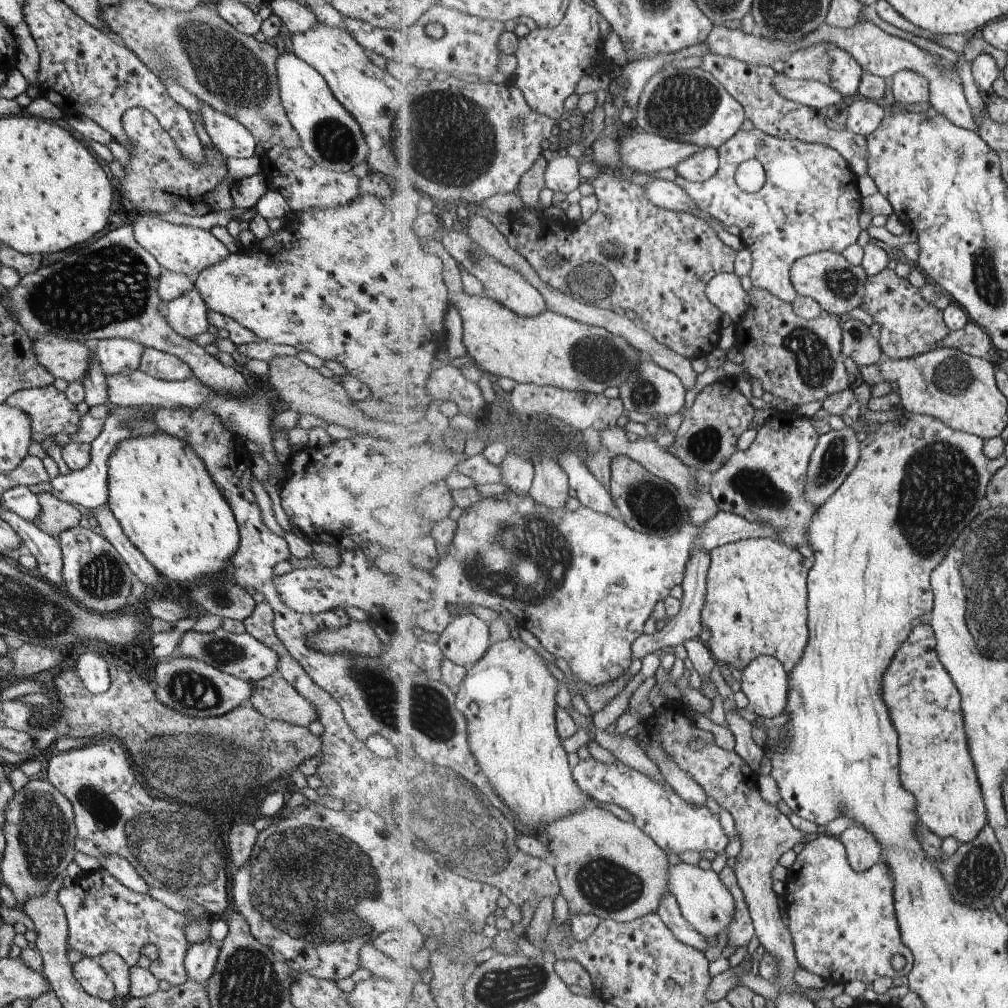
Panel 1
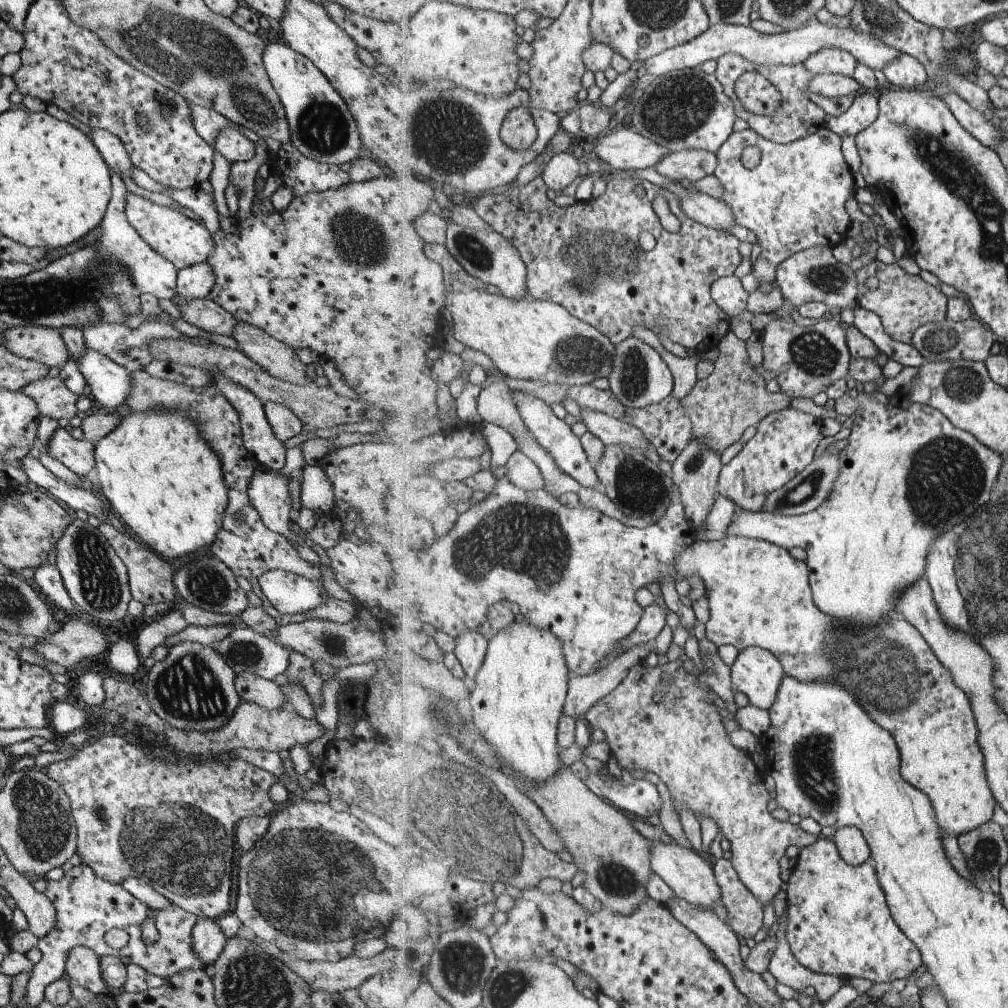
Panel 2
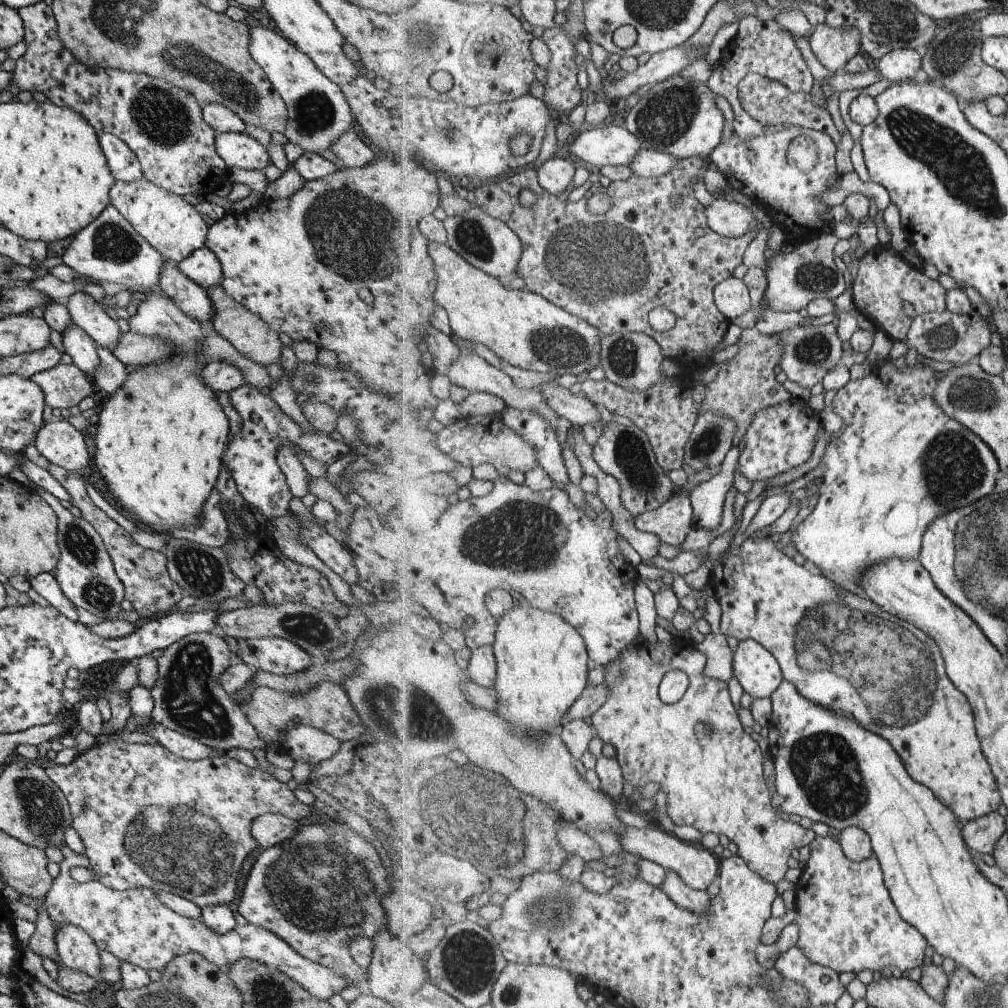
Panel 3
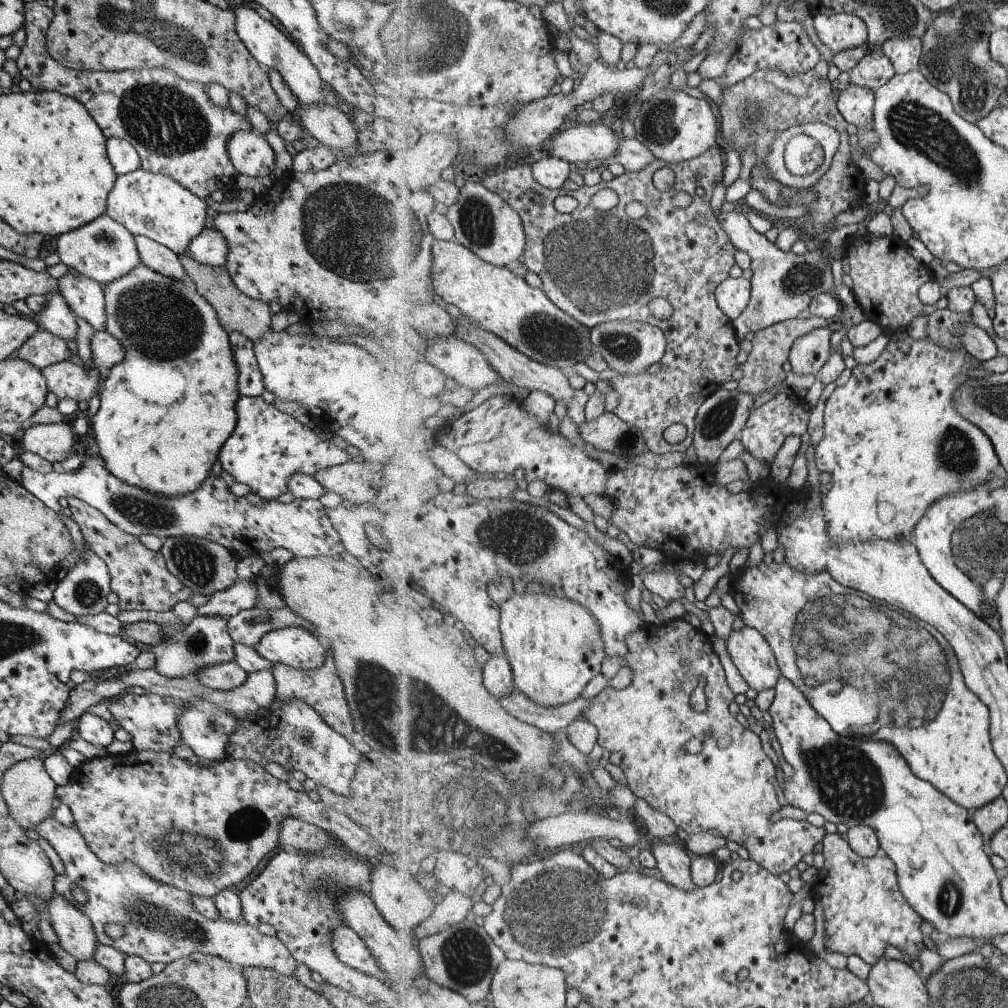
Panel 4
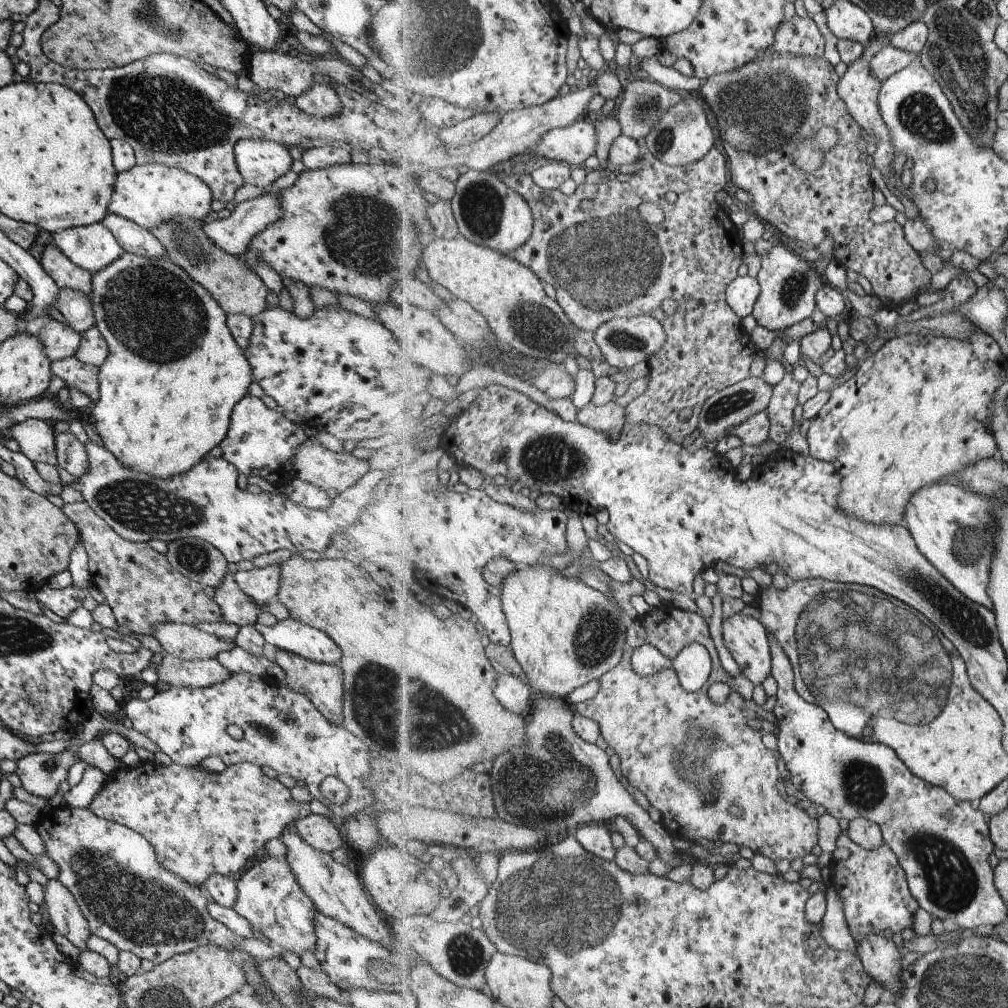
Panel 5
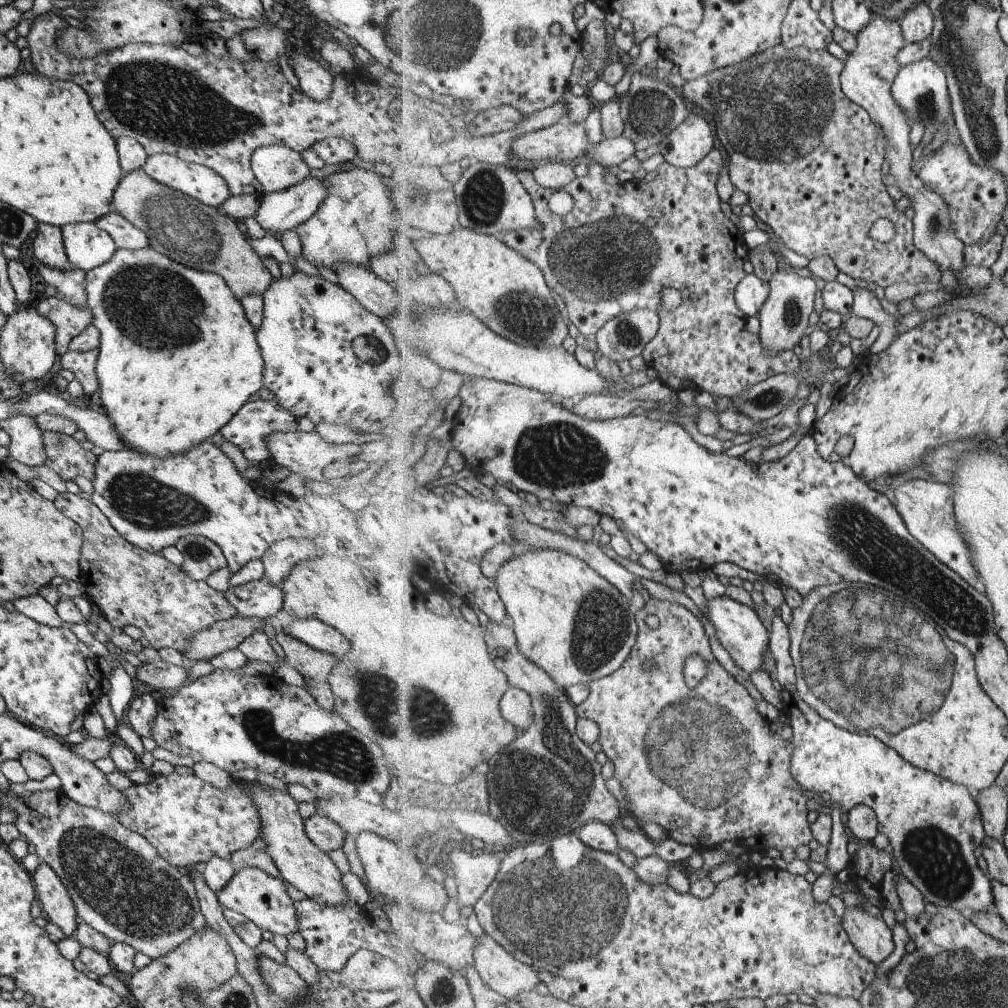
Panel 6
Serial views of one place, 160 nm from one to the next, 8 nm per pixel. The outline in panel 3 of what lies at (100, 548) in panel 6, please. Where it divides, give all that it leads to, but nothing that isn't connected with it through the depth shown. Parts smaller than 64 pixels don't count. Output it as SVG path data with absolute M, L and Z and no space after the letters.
M51 465L47 472L61 484L69 495L70 506L75 506L80 512L80 517L88 522L95 532L101 537L103 548L111 559L116 577L124 588L124 599L132 606L137 614L143 618L151 618L159 614L168 613L175 609L175 604L182 598L183 592L171 580L166 569L166 556L162 551L154 551L141 547L135 543L127 531L109 519L103 511L95 507L85 494L83 482L77 473L69 472L64 468Z

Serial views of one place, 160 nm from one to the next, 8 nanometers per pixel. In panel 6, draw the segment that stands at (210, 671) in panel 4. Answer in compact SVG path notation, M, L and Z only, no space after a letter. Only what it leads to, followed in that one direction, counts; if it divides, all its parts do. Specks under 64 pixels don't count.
M160 660L145 661L138 663L134 661L135 678L143 684L153 687L154 690L161 688L181 687L187 676L189 664L186 662L183 667L172 665Z

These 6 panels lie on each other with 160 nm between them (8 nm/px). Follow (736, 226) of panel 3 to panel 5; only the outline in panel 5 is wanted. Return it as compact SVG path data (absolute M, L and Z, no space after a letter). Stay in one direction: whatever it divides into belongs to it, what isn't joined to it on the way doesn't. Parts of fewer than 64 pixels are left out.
M782 239L774 247L772 246L771 251L767 255L762 256L761 272L757 278L762 284L762 296L757 300L752 316L756 321L756 325L772 332L785 332L793 325L798 325L808 319L817 308L817 294L825 282L814 264L792 253L788 244Z

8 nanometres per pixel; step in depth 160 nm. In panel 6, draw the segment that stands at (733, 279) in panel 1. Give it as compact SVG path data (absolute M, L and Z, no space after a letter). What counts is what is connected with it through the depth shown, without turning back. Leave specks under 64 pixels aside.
M754 272L748 274L736 290L736 302L746 316L755 316L770 297L770 282Z

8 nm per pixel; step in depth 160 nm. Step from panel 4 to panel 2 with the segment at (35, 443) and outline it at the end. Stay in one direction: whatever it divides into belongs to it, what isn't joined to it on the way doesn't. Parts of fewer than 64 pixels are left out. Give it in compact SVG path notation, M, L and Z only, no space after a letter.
M58 426L47 442L45 453L83 478L94 467L93 449L94 445L77 433L70 433Z

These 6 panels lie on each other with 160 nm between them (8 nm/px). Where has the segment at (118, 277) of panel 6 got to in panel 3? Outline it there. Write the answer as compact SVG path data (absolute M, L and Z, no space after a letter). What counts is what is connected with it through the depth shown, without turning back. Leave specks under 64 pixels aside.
M151 287L147 293L144 294L142 301L136 306L131 306L129 318L126 320L129 325L129 331L132 333L143 335L144 337L155 337L166 339L172 345L172 353L164 359L155 359L149 364L135 367L132 371L127 370L125 380L121 386L114 390L107 398L107 402L101 406L101 410L97 415L97 422L93 426L93 433L91 434L91 448L92 457L101 478L105 481L108 488L109 496L113 496L115 502L119 504L125 517L130 519L136 526L147 531L161 532L167 529L190 529L192 524L201 518L201 509L209 491L214 488L216 478L219 474L219 467L221 467L221 459L226 449L228 442L229 423L223 409L219 402L217 402L214 390L204 381L201 376L203 367L206 365L200 357L200 347L202 340L206 337L203 333L204 325L187 313L184 313L165 293L157 287Z

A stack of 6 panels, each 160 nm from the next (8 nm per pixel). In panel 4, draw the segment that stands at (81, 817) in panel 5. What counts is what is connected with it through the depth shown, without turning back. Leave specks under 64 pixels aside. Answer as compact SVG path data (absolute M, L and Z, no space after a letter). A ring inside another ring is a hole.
M51 817L41 820L34 830L51 845L65 869L61 876L56 876L52 894L59 894L67 902L72 902L71 888L79 886L83 890L85 902L73 903L73 906L91 922L96 943L111 946L124 956L137 956L149 965L167 965L173 960L198 953L220 957L240 968L263 968L295 978L297 962L279 938L265 936L258 932L257 927L249 924L204 918L191 906L189 893L149 878L133 862L119 866L99 862L74 825L63 826ZM105 924L121 924L124 932L119 938L111 940L103 932Z

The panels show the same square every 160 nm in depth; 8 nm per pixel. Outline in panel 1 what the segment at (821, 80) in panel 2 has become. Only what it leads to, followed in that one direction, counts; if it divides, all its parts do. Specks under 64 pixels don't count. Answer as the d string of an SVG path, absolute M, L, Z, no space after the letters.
M783 72L778 74L774 85L784 97L812 106L820 112L844 99L841 92L829 83L817 79L791 79Z

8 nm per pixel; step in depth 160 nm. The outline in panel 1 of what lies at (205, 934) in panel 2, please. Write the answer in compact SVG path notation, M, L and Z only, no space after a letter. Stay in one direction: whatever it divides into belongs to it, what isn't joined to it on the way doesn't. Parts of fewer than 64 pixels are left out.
M209 939L188 945L184 954L186 975L198 983L205 984L214 969L218 948Z

